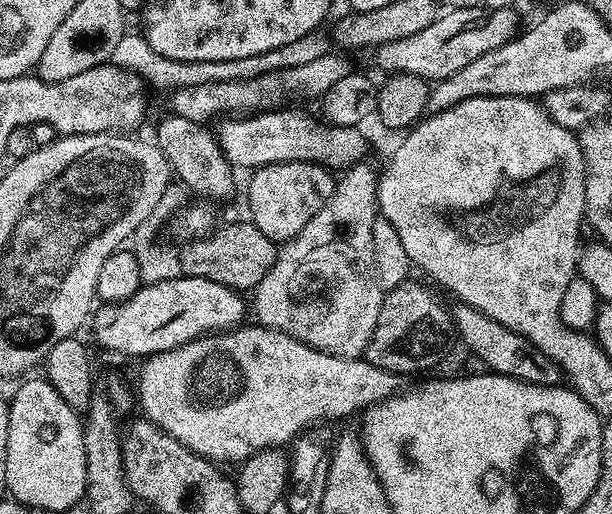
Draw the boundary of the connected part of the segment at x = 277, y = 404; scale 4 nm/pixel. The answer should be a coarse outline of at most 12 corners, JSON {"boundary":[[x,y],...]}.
{"boundary":[[246,323],[141,362],[145,420],[215,463],[361,414],[399,374]]}

